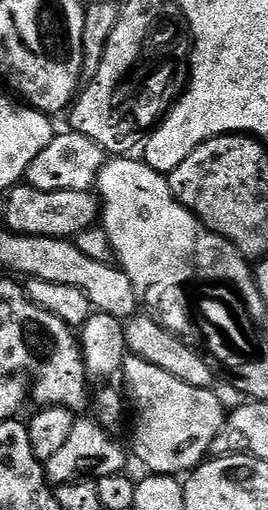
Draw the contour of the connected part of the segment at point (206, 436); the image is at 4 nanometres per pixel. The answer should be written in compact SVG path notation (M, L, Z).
M131 354L124 357L123 376L124 384L128 387L126 400L130 405L131 415L132 412L136 415L136 425L132 428L132 448L130 444L131 455L135 459L137 456L148 467L147 471L157 476L179 477L203 464L212 452L212 443L224 429L226 419L226 408L220 405L215 391L212 388L186 386L186 382L178 382L174 374L166 374L166 370L158 370L158 366L150 366L150 362Z

